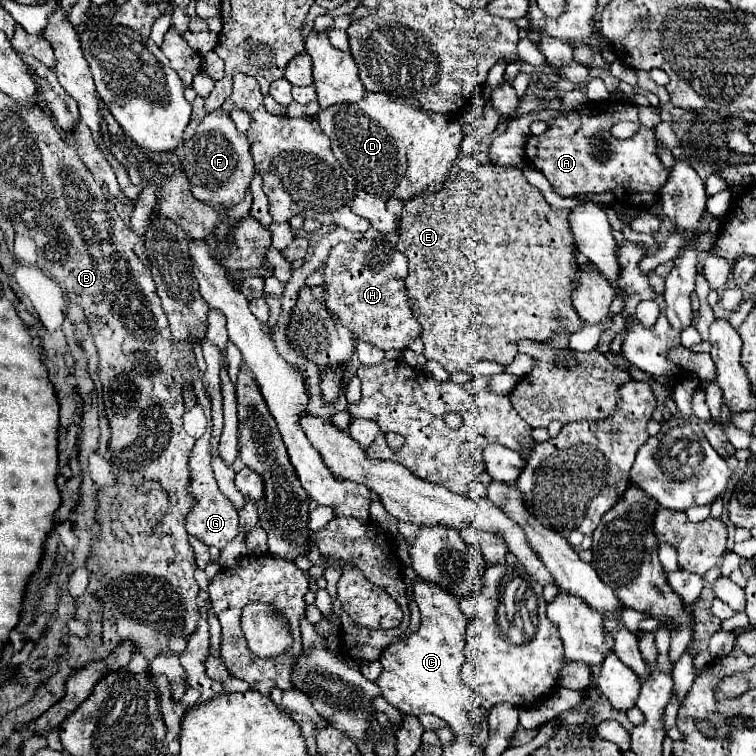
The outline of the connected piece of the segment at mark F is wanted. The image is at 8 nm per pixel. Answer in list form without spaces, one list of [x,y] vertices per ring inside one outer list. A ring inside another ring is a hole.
[[[217,109],[209,113],[183,145],[181,167],[191,181],[191,193],[209,205],[223,205],[225,209],[235,207],[249,189],[253,179],[253,157],[249,151],[249,141],[243,133],[237,131],[229,113]]]

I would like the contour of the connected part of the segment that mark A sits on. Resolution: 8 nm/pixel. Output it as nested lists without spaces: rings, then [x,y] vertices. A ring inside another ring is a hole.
[[[607,99],[605,101],[589,101],[579,109],[571,109],[547,121],[547,131],[541,135],[531,135],[525,145],[525,155],[529,163],[541,171],[547,181],[553,185],[555,193],[561,197],[573,197],[577,193],[605,193],[611,191],[615,199],[625,199],[625,205],[631,203],[635,207],[649,207],[657,203],[659,189],[663,189],[669,171],[659,161],[655,153],[655,133],[651,129],[641,127],[629,139],[615,139],[611,135],[611,127],[619,121],[639,121],[637,107],[629,101]],[[597,135],[609,143],[607,161],[599,161],[595,157],[595,149],[591,137]]]

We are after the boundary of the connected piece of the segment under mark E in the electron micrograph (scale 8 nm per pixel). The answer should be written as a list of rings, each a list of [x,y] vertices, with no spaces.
[[[483,165],[477,173],[465,173],[465,171],[457,171],[457,177],[447,183],[445,187],[441,187],[435,193],[427,193],[427,195],[419,195],[409,199],[403,205],[403,213],[401,213],[401,223],[399,223],[399,241],[397,241],[397,249],[409,259],[409,275],[405,281],[405,289],[407,289],[407,303],[411,305],[413,315],[417,317],[419,325],[421,325],[421,339],[425,343],[425,351],[423,355],[431,361],[441,363],[449,373],[455,371],[465,371],[467,365],[479,363],[479,361],[495,361],[501,365],[509,365],[513,361],[513,357],[517,355],[517,341],[521,339],[531,339],[531,341],[547,341],[553,335],[553,329],[557,325],[557,317],[563,321],[563,325],[575,333],[577,329],[583,327],[579,315],[575,313],[575,309],[571,307],[571,287],[573,287],[573,277],[577,271],[577,263],[573,257],[573,237],[571,237],[571,229],[567,219],[569,211],[561,211],[551,207],[545,197],[541,195],[541,191],[537,187],[533,187],[521,169],[517,167],[509,167],[509,165]]]

